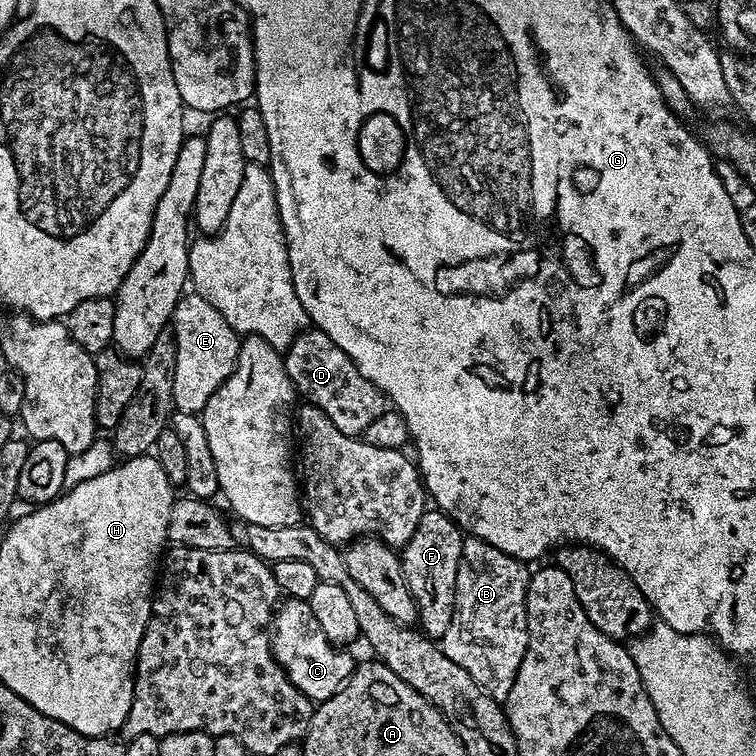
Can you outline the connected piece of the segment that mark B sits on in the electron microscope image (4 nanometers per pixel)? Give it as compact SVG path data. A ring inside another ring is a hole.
M468 536L457 568L453 620L442 639L450 662L458 662L488 696L507 700L528 645L526 590L530 568L523 560L502 554L478 536Z

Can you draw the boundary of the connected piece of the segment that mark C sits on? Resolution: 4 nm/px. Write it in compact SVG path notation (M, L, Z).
M285 599L279 605L278 611L274 617L274 627L272 634L272 652L276 655L276 660L284 668L284 673L294 682L302 694L306 694L308 699L313 702L319 702L330 698L346 683L352 676L354 659L352 660L351 651L343 647L334 645L326 634L322 634L322 626L318 626L318 618L314 618L314 610L310 610L307 600L289 600Z

